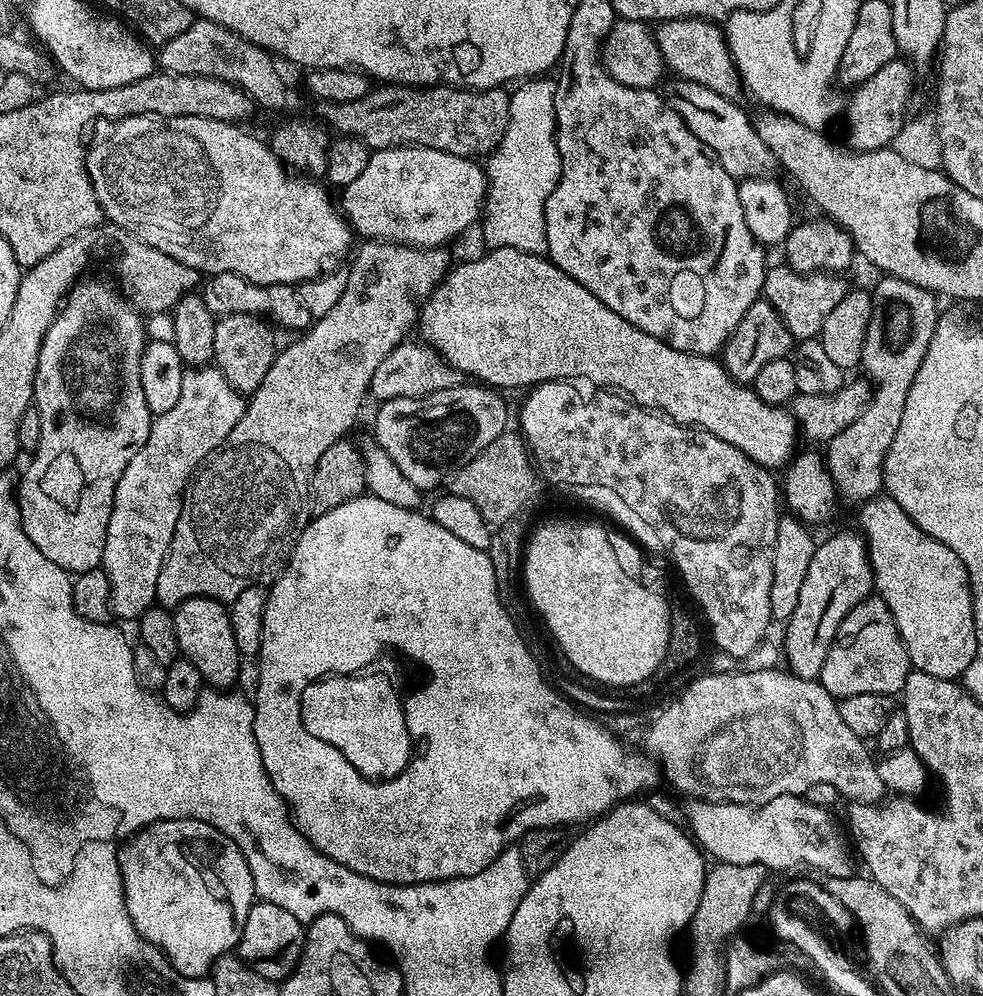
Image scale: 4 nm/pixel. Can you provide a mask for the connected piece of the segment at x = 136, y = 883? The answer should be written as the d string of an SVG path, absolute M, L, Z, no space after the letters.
M159 820L157 824L151 824L149 828L143 828L121 847L120 873L124 879L124 897L126 898L128 913L138 930L138 934L146 942L150 942L153 946L159 948L168 957L172 965L176 967L176 971L181 972L183 976L188 976L191 980L207 977L212 971L213 964L220 957L229 955L239 945L242 926L246 926L246 914L250 914L256 891L254 890L248 860L242 854L242 850L238 850L238 846L214 826L210 826L201 820Z

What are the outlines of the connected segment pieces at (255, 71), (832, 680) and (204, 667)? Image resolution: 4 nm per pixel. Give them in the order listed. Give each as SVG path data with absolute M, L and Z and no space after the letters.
M193 19L189 28L182 30L178 38L159 45L158 64L165 72L179 76L209 76L238 86L260 108L280 108L288 100L288 88L284 76L276 69L277 61L271 52L259 48L234 34L226 26L209 20Z
M873 594L858 602L858 606L854 606L838 626L838 634L830 646L830 654L826 654L826 662L822 662L818 679L820 685L837 698L850 698L850 694L882 694L895 697L903 693L909 671L908 651L894 622L894 614L890 614L890 608L879 595Z
M209 596L190 598L174 610L174 630L178 638L180 656L190 661L202 674L205 685L216 690L228 690L240 676L242 657L238 642L234 642L234 626L228 608Z

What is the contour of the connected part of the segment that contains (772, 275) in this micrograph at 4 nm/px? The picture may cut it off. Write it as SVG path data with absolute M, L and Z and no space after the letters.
M779 262L767 269L764 273L763 299L768 300L778 310L782 322L790 330L790 334L797 341L811 340L819 337L822 330L822 322L826 322L830 310L842 302L842 298L850 291L850 284L844 281L840 274L827 272L795 272L787 263Z

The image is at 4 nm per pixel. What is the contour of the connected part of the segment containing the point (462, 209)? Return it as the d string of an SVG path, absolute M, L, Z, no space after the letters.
M377 148L369 155L366 170L339 193L338 207L357 237L408 244L411 248L438 248L481 219L488 194L488 177L485 169L476 164L479 163L467 156L446 154L433 148Z

